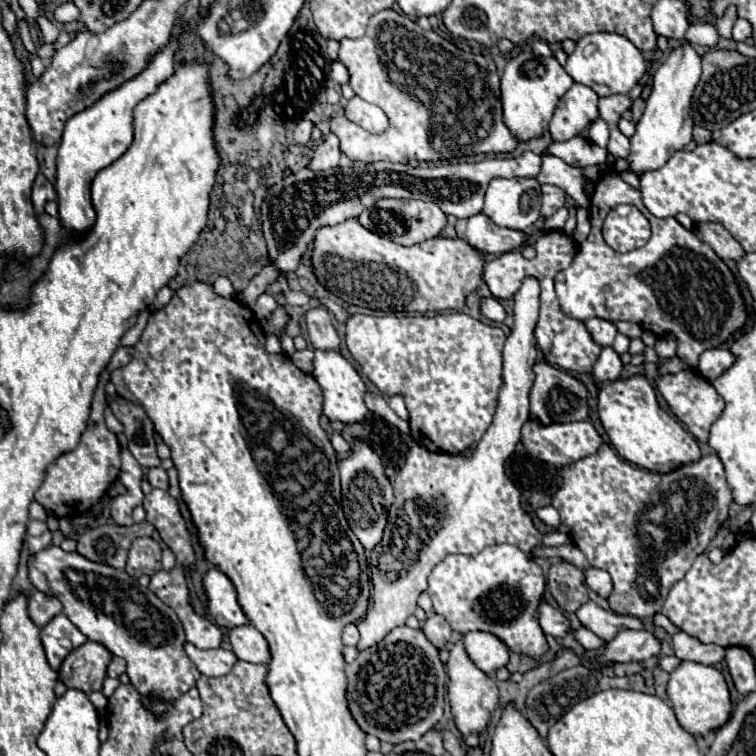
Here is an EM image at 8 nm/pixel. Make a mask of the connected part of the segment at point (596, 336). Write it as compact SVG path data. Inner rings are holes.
M591 317L585 321L593 341L601 347L607 347L607 345L613 345L615 341L615 335L617 335L617 327L611 323L611 321L603 321L599 317Z

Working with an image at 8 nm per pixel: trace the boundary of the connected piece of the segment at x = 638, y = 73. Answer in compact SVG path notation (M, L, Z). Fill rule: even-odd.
M593 33L593 35L585 35L577 41L575 51L567 59L565 71L573 77L573 81L591 87L599 97L607 97L613 93L629 93L645 73L645 59L643 59L641 51L627 37L623 37L619 33ZM587 43L597 45L597 51L589 57L583 55L583 47Z

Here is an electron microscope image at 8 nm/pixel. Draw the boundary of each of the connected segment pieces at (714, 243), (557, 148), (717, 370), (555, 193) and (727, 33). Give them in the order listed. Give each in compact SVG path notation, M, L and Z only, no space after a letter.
M695 223L693 227L693 233L705 241L721 259L733 259L733 261L739 261L745 251L743 247L737 243L735 237L731 237L731 233L727 233L727 229L723 229L723 225L719 223Z
M577 135L567 143L551 143L545 153L561 157L565 163L575 167L589 167L589 165L605 165L607 163L607 149L595 145L593 141Z
M707 349L707 351L699 357L697 371L699 371L707 381L713 381L713 379L717 379L731 363L733 363L733 355L731 355L727 349Z
M541 185L543 191L543 207L541 207L541 217L549 219L557 209L565 205L565 193L557 185Z
M729 7L727 13L725 13L725 17L723 17L723 19L717 19L715 29L719 31L721 37L731 37L731 25L733 25L735 19L737 19L737 15L735 15L735 7Z

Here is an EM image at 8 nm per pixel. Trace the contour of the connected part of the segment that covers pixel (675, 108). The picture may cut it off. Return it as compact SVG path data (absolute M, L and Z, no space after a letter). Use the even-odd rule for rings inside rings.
M689 41L677 43L667 61L659 65L653 75L651 95L647 99L647 107L643 111L641 121L637 123L637 131L631 137L631 155L627 163L633 173L641 175L651 169L659 169L675 151L683 149L693 139L693 117L691 117L691 97L701 77L701 55Z

